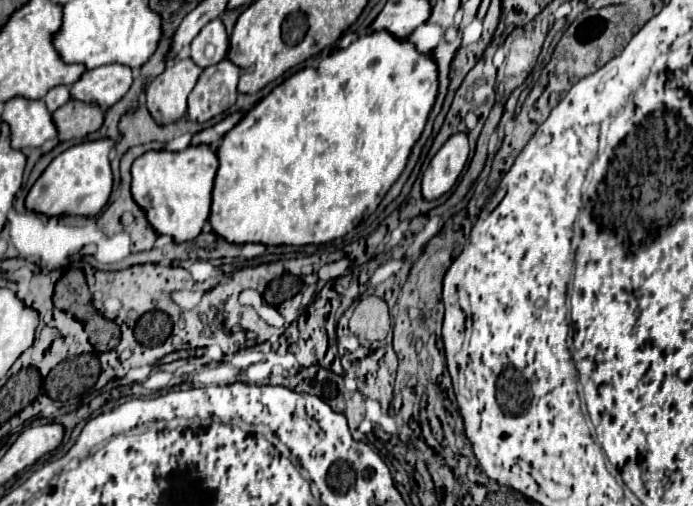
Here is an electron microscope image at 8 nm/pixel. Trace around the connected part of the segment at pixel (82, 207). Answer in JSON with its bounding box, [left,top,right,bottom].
[26,139,114,215]

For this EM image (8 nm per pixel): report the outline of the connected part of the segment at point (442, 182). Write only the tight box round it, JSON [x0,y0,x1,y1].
[422,133,468,201]

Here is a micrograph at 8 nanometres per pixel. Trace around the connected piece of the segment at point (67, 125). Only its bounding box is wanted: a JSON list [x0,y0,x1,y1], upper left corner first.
[52,99,104,141]

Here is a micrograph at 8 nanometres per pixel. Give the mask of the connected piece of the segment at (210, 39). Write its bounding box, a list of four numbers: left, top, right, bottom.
[192,19,228,67]

